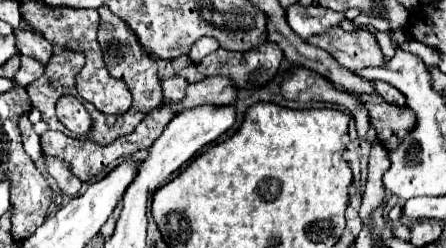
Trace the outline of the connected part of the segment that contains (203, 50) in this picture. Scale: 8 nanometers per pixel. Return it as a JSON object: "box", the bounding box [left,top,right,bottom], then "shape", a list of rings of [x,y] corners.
{"box":[188,37,220,63],"shape":[[[202,37],[202,39],[198,39],[198,41],[192,45],[188,57],[190,57],[192,63],[198,63],[198,61],[204,59],[206,55],[214,53],[218,47],[220,47],[220,45],[218,45],[218,41],[216,41],[214,37]]]}

